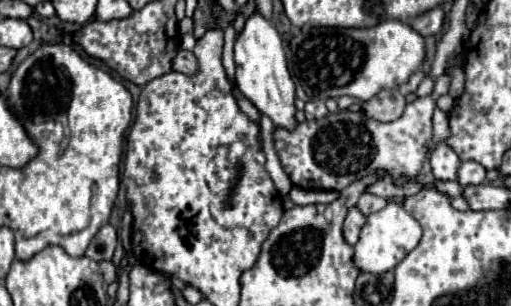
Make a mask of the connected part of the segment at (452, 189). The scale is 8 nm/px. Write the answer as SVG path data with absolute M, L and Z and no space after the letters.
M437 181L437 189L449 197L459 197L463 193L463 187L457 181Z

